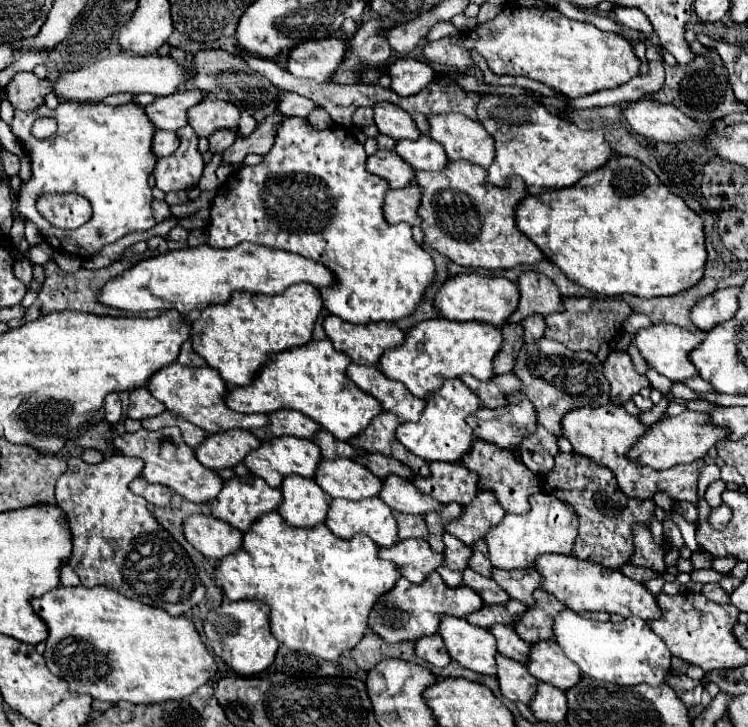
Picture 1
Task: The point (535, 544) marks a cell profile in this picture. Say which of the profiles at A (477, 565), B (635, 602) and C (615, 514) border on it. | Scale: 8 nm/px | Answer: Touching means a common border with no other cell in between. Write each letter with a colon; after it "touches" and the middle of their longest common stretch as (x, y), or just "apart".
A: touches (488, 553)
B: touches (549, 552)
C: touches (571, 511)

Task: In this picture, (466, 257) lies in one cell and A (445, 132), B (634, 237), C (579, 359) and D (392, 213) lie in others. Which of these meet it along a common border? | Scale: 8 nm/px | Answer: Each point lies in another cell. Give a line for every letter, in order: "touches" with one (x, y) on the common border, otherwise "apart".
A: touches (470, 162)
B: touches (523, 232)
C: apart
D: touches (419, 202)

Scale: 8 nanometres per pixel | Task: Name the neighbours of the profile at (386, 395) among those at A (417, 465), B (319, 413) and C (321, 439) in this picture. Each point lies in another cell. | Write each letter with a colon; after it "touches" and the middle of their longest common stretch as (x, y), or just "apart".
A: touches (394, 414)
B: touches (361, 388)
C: apart

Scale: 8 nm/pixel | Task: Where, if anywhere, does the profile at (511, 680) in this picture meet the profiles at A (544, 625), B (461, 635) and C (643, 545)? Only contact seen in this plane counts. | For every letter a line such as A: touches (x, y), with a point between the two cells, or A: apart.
A: apart
B: touches (496, 663)
C: apart

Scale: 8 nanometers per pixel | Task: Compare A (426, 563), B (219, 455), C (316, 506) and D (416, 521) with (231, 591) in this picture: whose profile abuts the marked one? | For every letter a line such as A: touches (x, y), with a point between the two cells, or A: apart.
A: touches (389, 561)
B: apart
C: touches (292, 524)
D: apart

